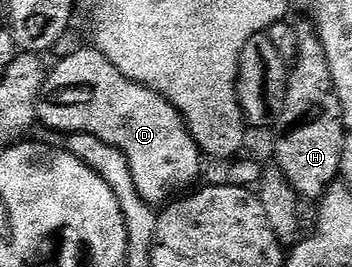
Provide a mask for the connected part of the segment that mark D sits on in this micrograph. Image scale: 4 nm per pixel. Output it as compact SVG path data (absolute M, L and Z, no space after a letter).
M92 45L73 57L72 75L68 75L66 64L57 65L56 83L60 86L56 96L53 99L45 98L40 104L38 123L41 128L49 127L52 131L64 131L63 133L94 133L94 137L106 141L108 145L114 145L130 161L130 171L134 173L134 185L138 185L138 193L142 193L144 200L150 204L167 204L177 193L187 192L193 186L191 183L200 175L202 152L192 134L188 132L188 126L184 124L184 116L170 100L164 99L157 91L134 82L133 79L127 79L101 51Z

